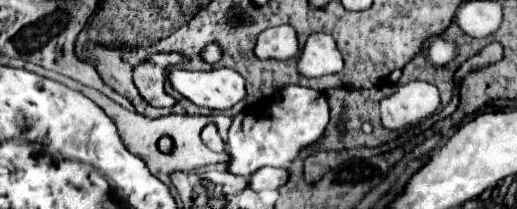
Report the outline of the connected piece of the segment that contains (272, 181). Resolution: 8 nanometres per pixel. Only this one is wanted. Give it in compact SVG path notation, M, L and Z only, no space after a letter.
M263 167L257 173L251 175L249 187L253 191L263 191L263 189L279 189L285 185L289 179L289 169L287 167Z

